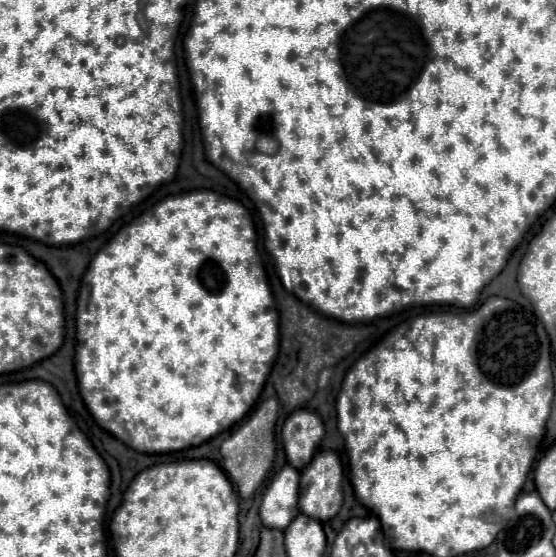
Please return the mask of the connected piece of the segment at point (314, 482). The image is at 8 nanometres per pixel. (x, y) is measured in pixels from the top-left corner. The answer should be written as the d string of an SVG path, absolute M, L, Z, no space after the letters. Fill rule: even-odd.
M319 451L311 465L301 471L299 485L300 512L307 517L329 521L343 503L341 461L333 451Z

